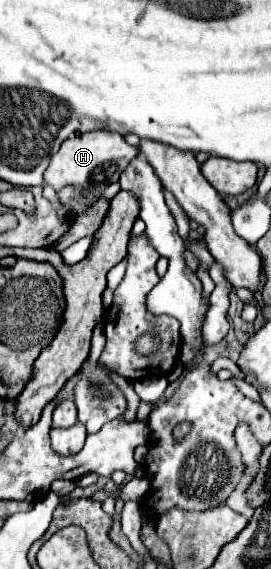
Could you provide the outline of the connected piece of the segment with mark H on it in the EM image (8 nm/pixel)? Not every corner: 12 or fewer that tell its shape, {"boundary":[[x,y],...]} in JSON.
{"boundary":[[95,129],[61,143],[45,171],[55,191],[93,197],[135,159],[119,133]]}

